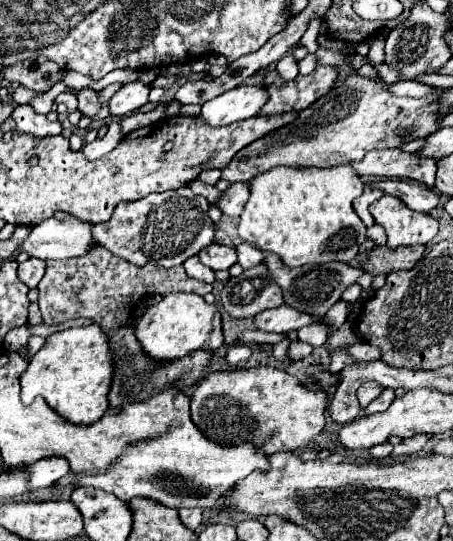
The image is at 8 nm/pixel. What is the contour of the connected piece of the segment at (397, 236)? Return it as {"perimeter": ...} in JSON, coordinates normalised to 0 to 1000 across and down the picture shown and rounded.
{"perimeter":[[[845,360],[815,383],[828,412],[854,431],[854,457],[876,460],[890,453],[947,449],[965,434],[965,409],[951,397],[907,390],[863,360]]]}

